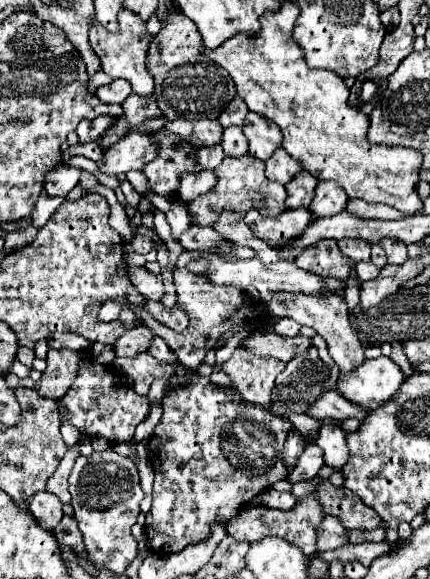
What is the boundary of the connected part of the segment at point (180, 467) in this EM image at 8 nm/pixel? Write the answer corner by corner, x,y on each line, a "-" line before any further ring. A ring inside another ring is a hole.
197,373
191,375
187,385
165,395
163,417
147,441
149,461
155,471
155,487
153,507
145,521
145,535
153,553
177,553
187,545
205,539
217,519
231,519
259,493
285,479
287,467
283,463
283,443
291,431
295,431
295,427
287,419
273,415
257,403
243,401
239,393
217,387
209,381
209,377
201,377

